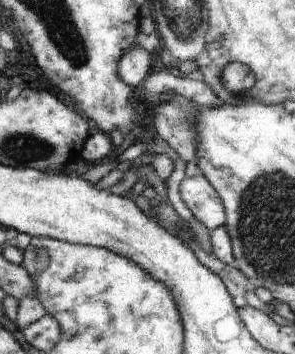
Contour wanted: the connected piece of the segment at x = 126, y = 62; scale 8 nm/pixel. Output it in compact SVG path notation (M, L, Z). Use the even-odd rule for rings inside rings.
M136 45L130 49L120 63L121 77L136 88L153 73L153 52Z

